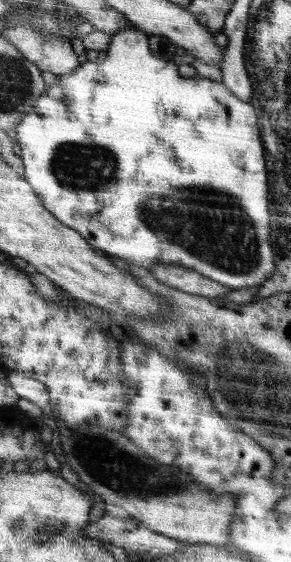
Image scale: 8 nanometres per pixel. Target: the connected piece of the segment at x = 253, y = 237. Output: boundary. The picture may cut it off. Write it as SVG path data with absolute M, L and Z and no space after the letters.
M127 28L112 34L110 45L103 55L94 62L81 63L71 74L60 76L55 84L37 99L33 112L26 114L16 126L17 142L21 147L21 163L24 165L25 180L37 193L42 205L53 213L53 216L73 230L76 230L96 250L123 261L130 261L137 266L145 267L156 264L179 265L193 269L207 278L228 286L232 290L260 287L274 269L274 254L270 238L269 190L267 190L267 167L263 152L262 136L255 108L250 102L243 102L233 96L222 83L203 76L183 78L178 66L167 59L157 58L152 53L148 35L134 28Z

